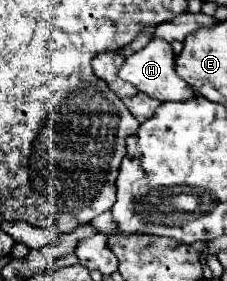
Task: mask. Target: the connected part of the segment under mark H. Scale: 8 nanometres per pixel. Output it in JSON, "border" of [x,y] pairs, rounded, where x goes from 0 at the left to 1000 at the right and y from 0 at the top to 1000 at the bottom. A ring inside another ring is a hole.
{"border":[[[670,135],[626,178],[564,199],[529,242],[529,278],[564,285],[617,327],[634,327],[705,363],[802,363],[802,356],[855,349],[855,320],[767,249],[767,185],[758,185],[749,149],[705,142],[705,135]]]}

